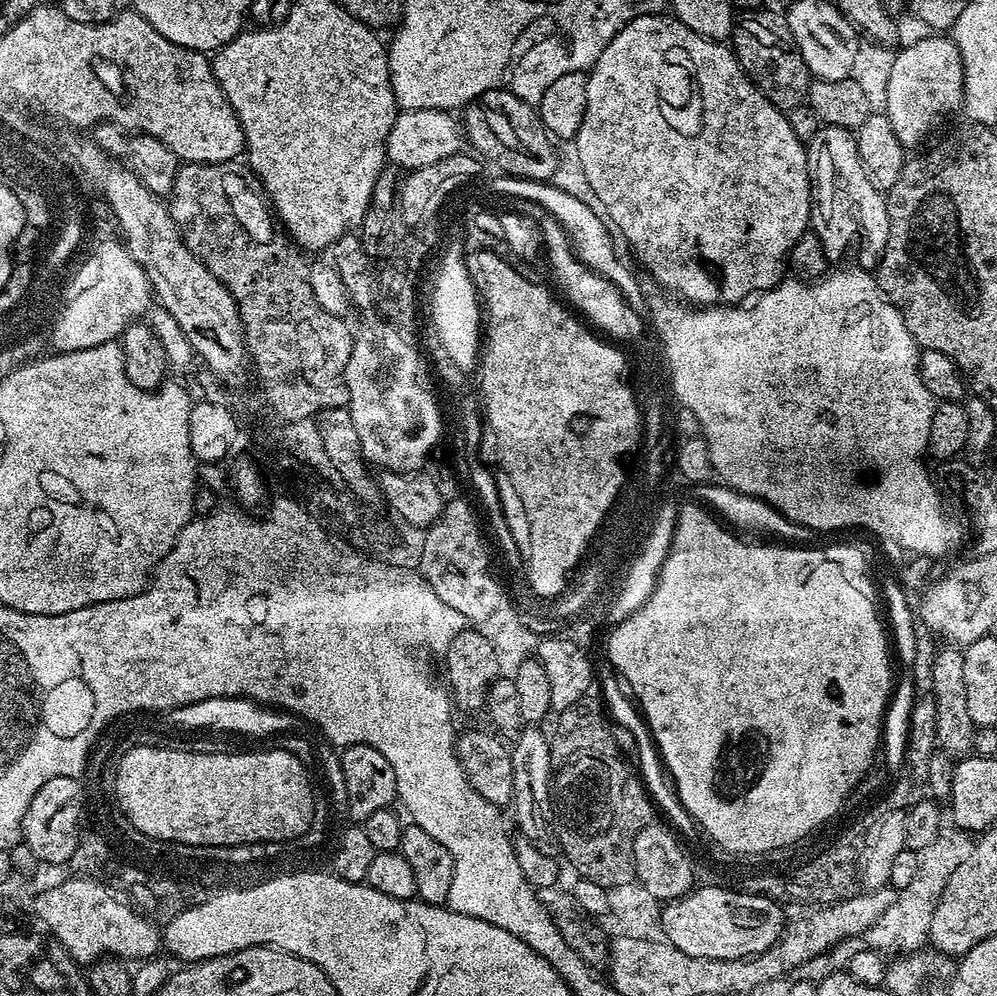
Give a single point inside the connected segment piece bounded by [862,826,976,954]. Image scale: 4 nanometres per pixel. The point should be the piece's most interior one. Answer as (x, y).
(906, 923)

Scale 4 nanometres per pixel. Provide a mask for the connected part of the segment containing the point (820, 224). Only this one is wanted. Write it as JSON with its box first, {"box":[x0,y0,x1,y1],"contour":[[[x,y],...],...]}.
{"box":[806,126,890,269],"contour":[[[822,126],[818,134],[807,141],[806,151],[808,175],[812,177],[811,231],[816,233],[832,262],[840,262],[836,260],[842,259],[860,236],[859,267],[875,269],[890,234],[888,202],[885,193],[874,190],[870,178],[866,178],[866,170],[862,170],[855,135],[847,128]]]}

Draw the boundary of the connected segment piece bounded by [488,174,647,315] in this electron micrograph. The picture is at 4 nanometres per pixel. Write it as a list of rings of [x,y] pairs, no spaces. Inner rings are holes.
[[[503,174],[497,175],[497,177],[488,184],[495,193],[494,195],[518,197],[542,206],[544,211],[551,214],[566,230],[569,244],[576,257],[592,272],[598,273],[615,285],[635,313],[643,315],[647,311],[646,294],[640,290],[640,286],[629,268],[624,266],[618,258],[610,236],[611,231],[598,212],[596,214],[586,203],[572,193],[554,187],[554,184],[545,181],[522,180],[520,177],[509,177]]]

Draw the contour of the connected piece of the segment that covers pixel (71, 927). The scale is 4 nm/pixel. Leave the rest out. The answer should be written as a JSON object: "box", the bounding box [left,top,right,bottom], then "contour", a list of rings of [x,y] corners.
{"box":[30,877,162,966],"contour":[[[67,877],[50,889],[46,889],[33,896],[30,907],[35,914],[44,922],[45,928],[55,937],[61,946],[82,966],[89,965],[101,957],[116,957],[121,960],[141,960],[153,957],[161,947],[162,936],[159,930],[148,920],[145,915],[136,911],[131,905],[126,906],[114,895],[111,889],[101,881],[89,877]]]}

